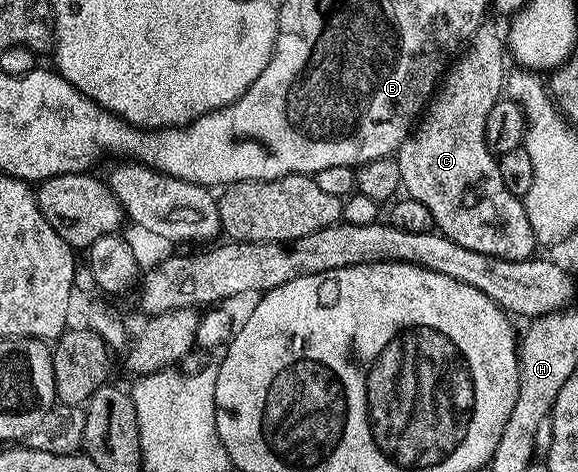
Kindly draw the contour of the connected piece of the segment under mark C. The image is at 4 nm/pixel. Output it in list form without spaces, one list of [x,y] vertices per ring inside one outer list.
[[[489,26],[479,28],[465,51],[449,65],[420,123],[398,147],[396,159],[405,195],[428,206],[428,214],[432,214],[434,219],[434,228],[443,236],[480,254],[505,260],[528,260],[535,255],[536,241],[528,222],[526,205],[512,194],[512,190],[508,190],[508,186],[504,186],[498,156],[490,151],[486,141],[488,114],[492,114],[492,106],[503,99],[507,75],[506,56],[502,53],[502,40],[497,30]]]

